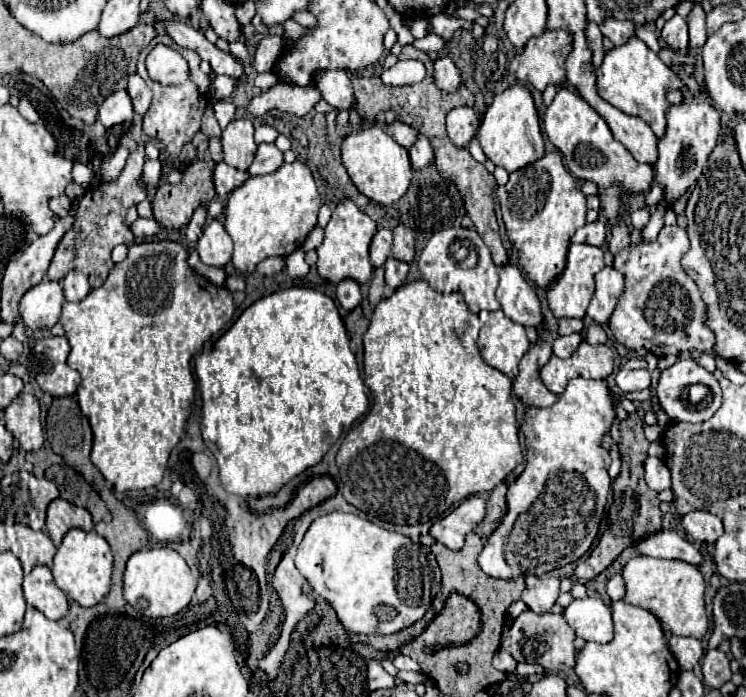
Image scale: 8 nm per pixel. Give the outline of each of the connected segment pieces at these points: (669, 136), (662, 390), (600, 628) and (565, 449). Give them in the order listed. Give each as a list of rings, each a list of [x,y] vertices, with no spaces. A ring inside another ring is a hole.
[[[702,88],[700,96],[686,98],[680,106],[670,106],[668,126],[664,138],[658,140],[658,162],[656,162],[656,182],[664,188],[664,200],[678,200],[702,174],[702,168],[716,146],[720,130],[720,114],[712,108]]]
[[[678,360],[674,366],[662,370],[658,380],[658,400],[672,420],[704,422],[722,406],[722,388],[716,376],[704,370],[696,360]],[[692,384],[706,384],[712,390],[712,402],[704,410],[696,410],[684,402],[684,390]]]
[[[586,596],[582,600],[572,600],[572,604],[564,610],[564,618],[584,640],[612,640],[612,612],[600,598]]]
[[[574,378],[566,384],[566,390],[558,396],[558,402],[550,408],[528,408],[522,422],[522,432],[526,436],[526,468],[508,486],[506,494],[506,514],[500,526],[490,534],[484,550],[478,556],[478,566],[490,578],[510,580],[528,574],[546,574],[554,568],[576,562],[586,554],[598,534],[604,506],[610,494],[610,476],[606,468],[610,466],[610,454],[600,446],[600,438],[610,432],[616,418],[610,390],[606,380],[586,380]]]

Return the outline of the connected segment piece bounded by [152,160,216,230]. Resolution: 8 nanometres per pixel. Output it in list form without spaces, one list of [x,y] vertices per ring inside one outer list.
[[[204,160],[190,162],[182,172],[184,172],[184,178],[182,178],[180,184],[176,184],[176,186],[174,184],[162,184],[162,186],[158,186],[158,190],[156,190],[154,198],[152,198],[154,218],[156,218],[156,222],[160,226],[164,226],[168,230],[172,230],[172,228],[178,230],[178,228],[186,226],[190,222],[196,206],[202,206],[202,204],[206,206],[216,196],[212,170],[210,170],[210,166]]]

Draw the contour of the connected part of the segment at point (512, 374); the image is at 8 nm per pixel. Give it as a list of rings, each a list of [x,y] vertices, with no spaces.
[[[502,310],[480,312],[480,338],[478,348],[486,364],[504,372],[508,378],[516,378],[522,356],[530,350],[530,342],[524,326],[512,322]]]

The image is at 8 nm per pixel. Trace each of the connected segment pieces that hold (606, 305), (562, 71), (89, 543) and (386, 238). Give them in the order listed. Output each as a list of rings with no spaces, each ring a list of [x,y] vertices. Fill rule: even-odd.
[[[604,266],[596,274],[596,292],[588,306],[586,316],[596,324],[606,324],[616,308],[616,302],[624,294],[624,274],[620,274],[614,266]]]
[[[546,30],[544,34],[530,38],[528,44],[522,48],[520,54],[514,56],[514,60],[508,66],[508,72],[514,80],[526,82],[534,86],[536,90],[544,90],[548,84],[560,86],[560,82],[566,80],[566,58],[572,52],[572,34],[568,30]],[[556,50],[560,50],[560,56],[556,56]]]
[[[70,530],[62,546],[58,548],[54,556],[54,566],[52,566],[52,576],[62,592],[68,594],[70,600],[78,602],[82,608],[92,608],[104,600],[104,596],[110,592],[110,574],[112,574],[112,554],[108,542],[98,536],[94,530],[84,532],[84,530]]]
[[[378,228],[370,242],[370,262],[372,266],[382,266],[386,258],[390,256],[392,248],[392,230],[390,228]]]

